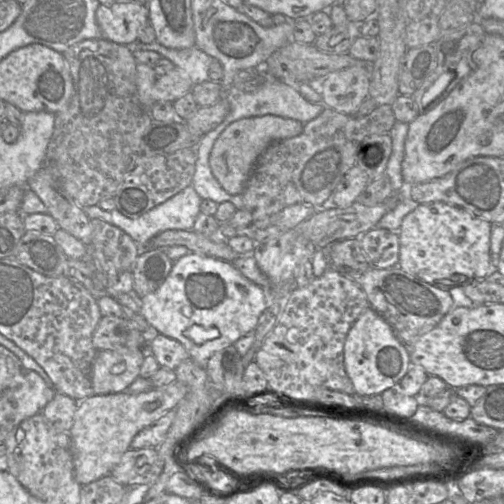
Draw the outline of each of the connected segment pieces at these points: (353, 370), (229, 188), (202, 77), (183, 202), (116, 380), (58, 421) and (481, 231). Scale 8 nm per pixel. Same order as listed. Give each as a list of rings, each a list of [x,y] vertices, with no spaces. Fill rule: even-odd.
[[[366,308],[353,323],[344,344],[344,366],[355,393],[359,396],[383,393],[399,383],[410,365],[408,350],[391,326],[374,309]]]
[[[263,115],[237,120],[226,127],[216,139],[209,165],[221,187],[231,195],[242,194],[251,172],[263,151],[273,142],[298,136],[303,123],[276,115]]]
[[[158,42],[142,43],[142,48],[155,51],[163,58],[169,59],[176,69],[184,70],[193,85],[208,81],[208,71],[215,58],[196,46],[185,49],[167,48]]]
[[[189,185],[167,201],[154,207],[144,215],[137,219],[131,219],[121,214],[117,209],[105,211],[99,206],[82,207],[86,215],[90,220],[100,219],[109,224],[117,226],[124,232],[126,232],[141,249],[162,249],[165,254],[173,261],[177,261],[184,255],[192,253],[185,246],[168,246],[164,248],[148,248],[148,244],[152,238],[158,234],[167,230],[192,230],[197,219],[197,216],[201,212],[202,198],[198,195],[192,185]]]
[[[144,348],[99,350],[91,369],[94,394],[112,394],[126,391],[139,377],[146,354]]]
[[[56,393],[40,412],[49,427],[57,432],[68,433],[74,422],[79,402],[63,393]]]
[[[436,201],[419,204],[402,220],[398,267],[423,281],[449,290],[495,273],[491,260],[492,224],[462,208]]]

